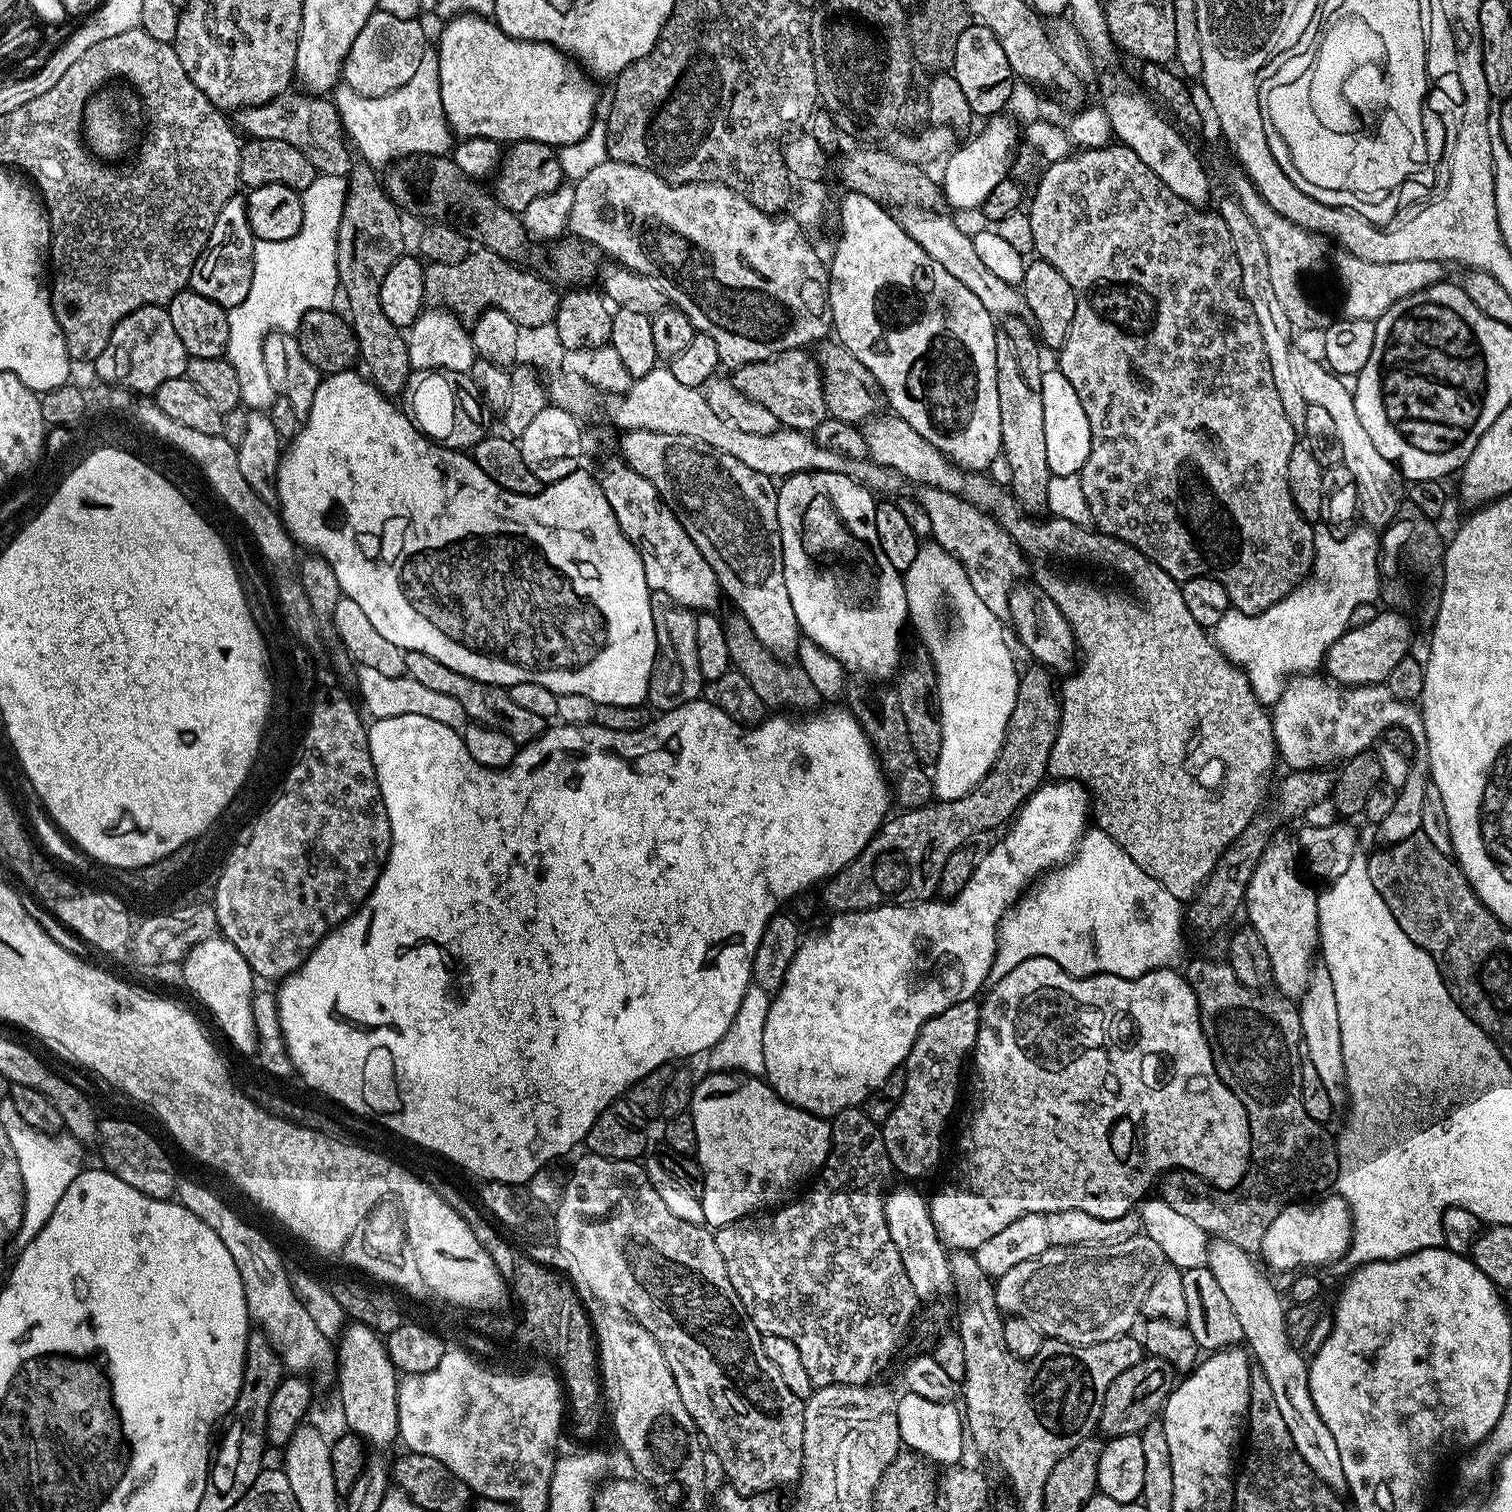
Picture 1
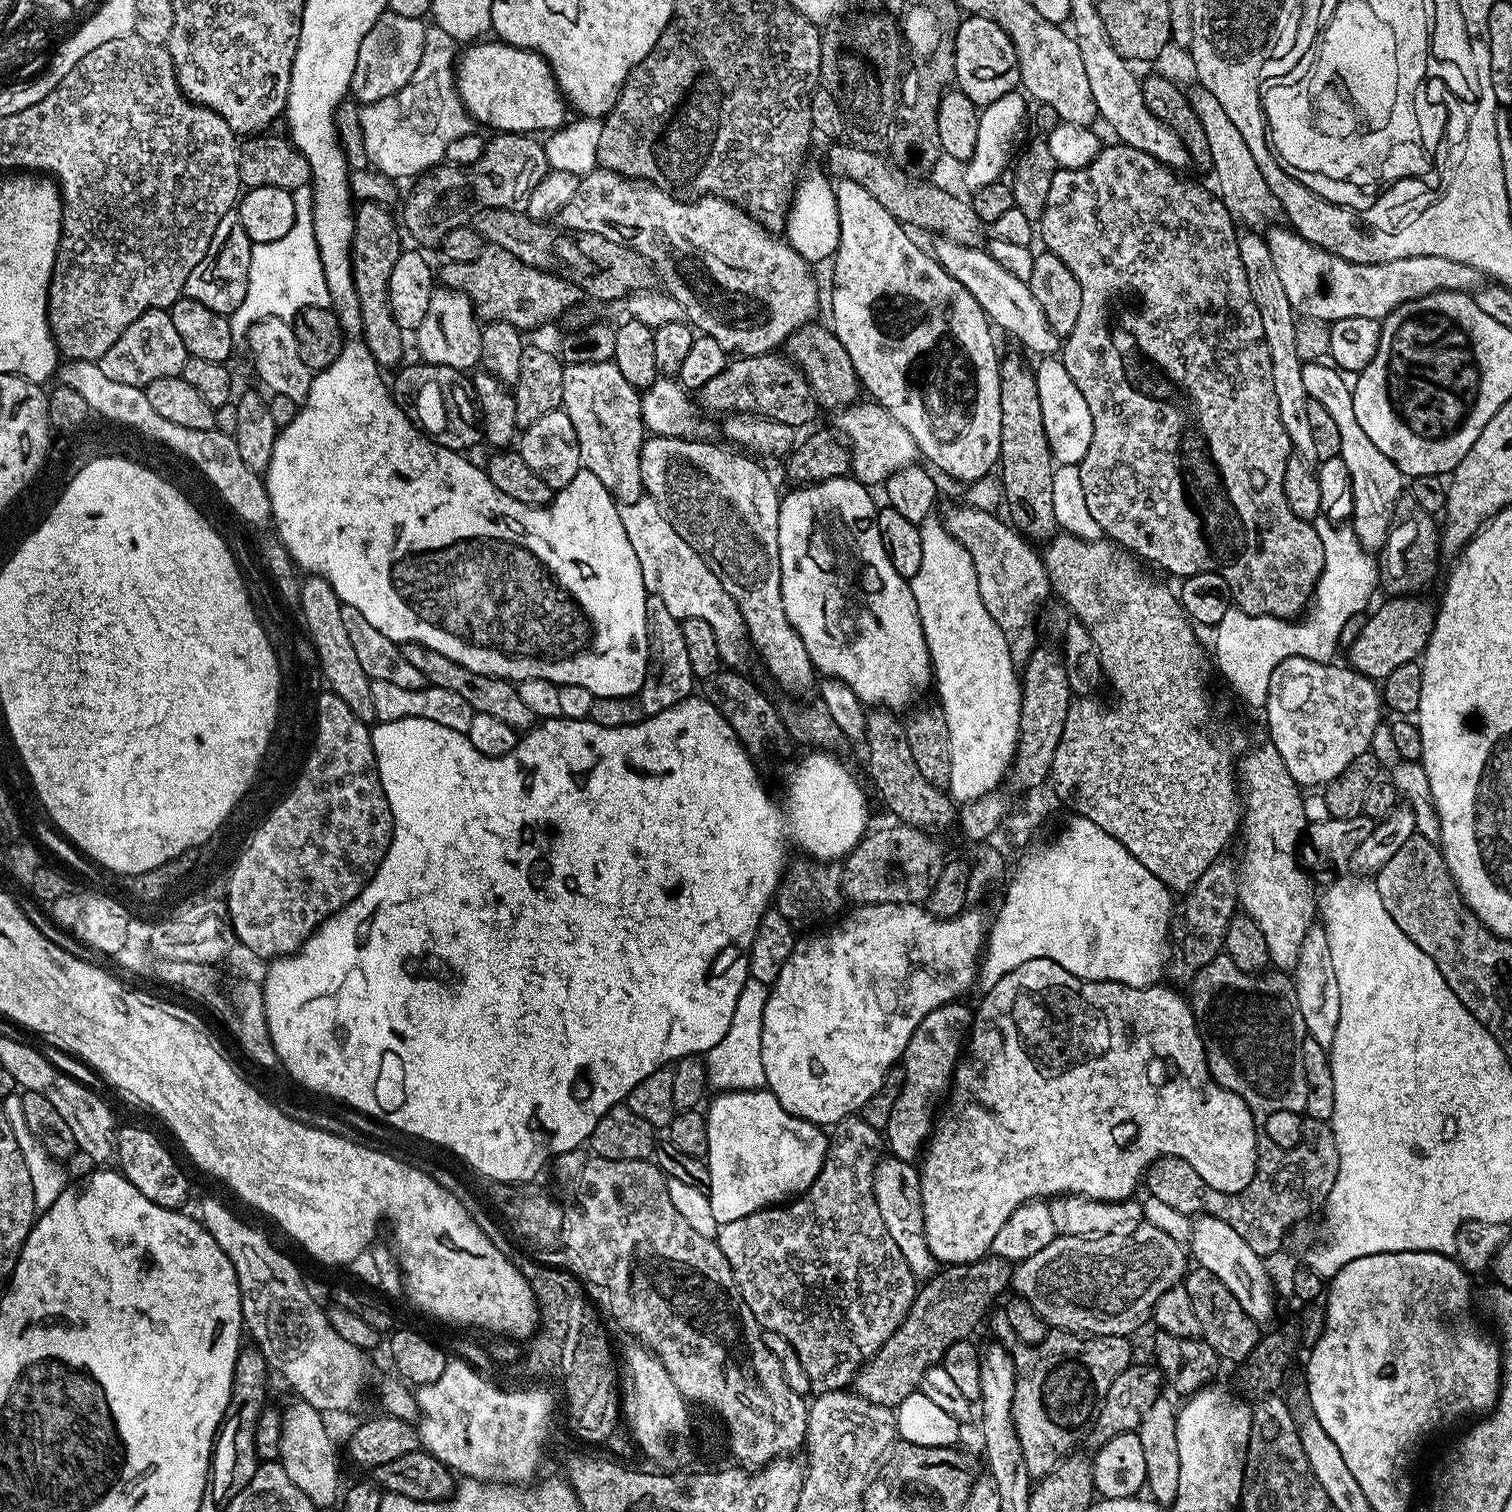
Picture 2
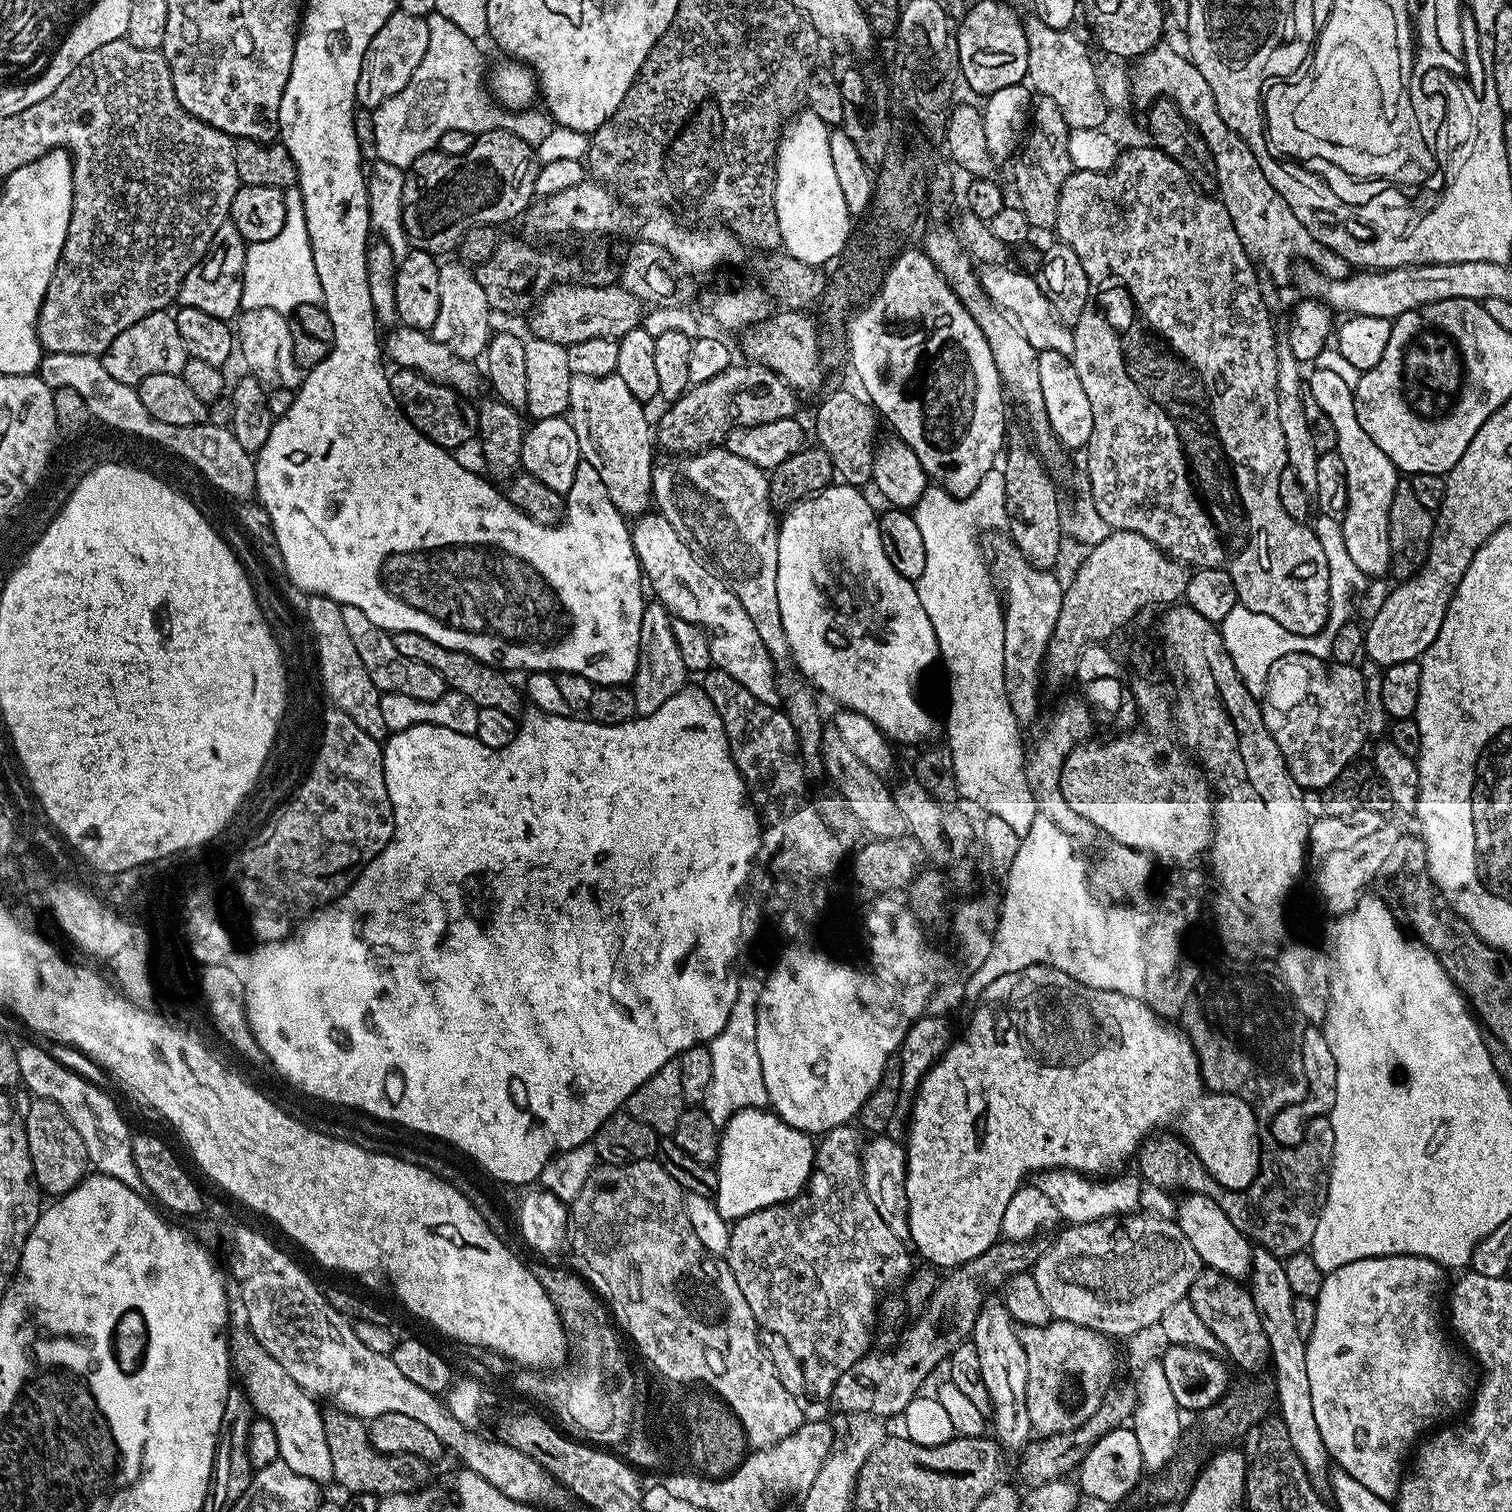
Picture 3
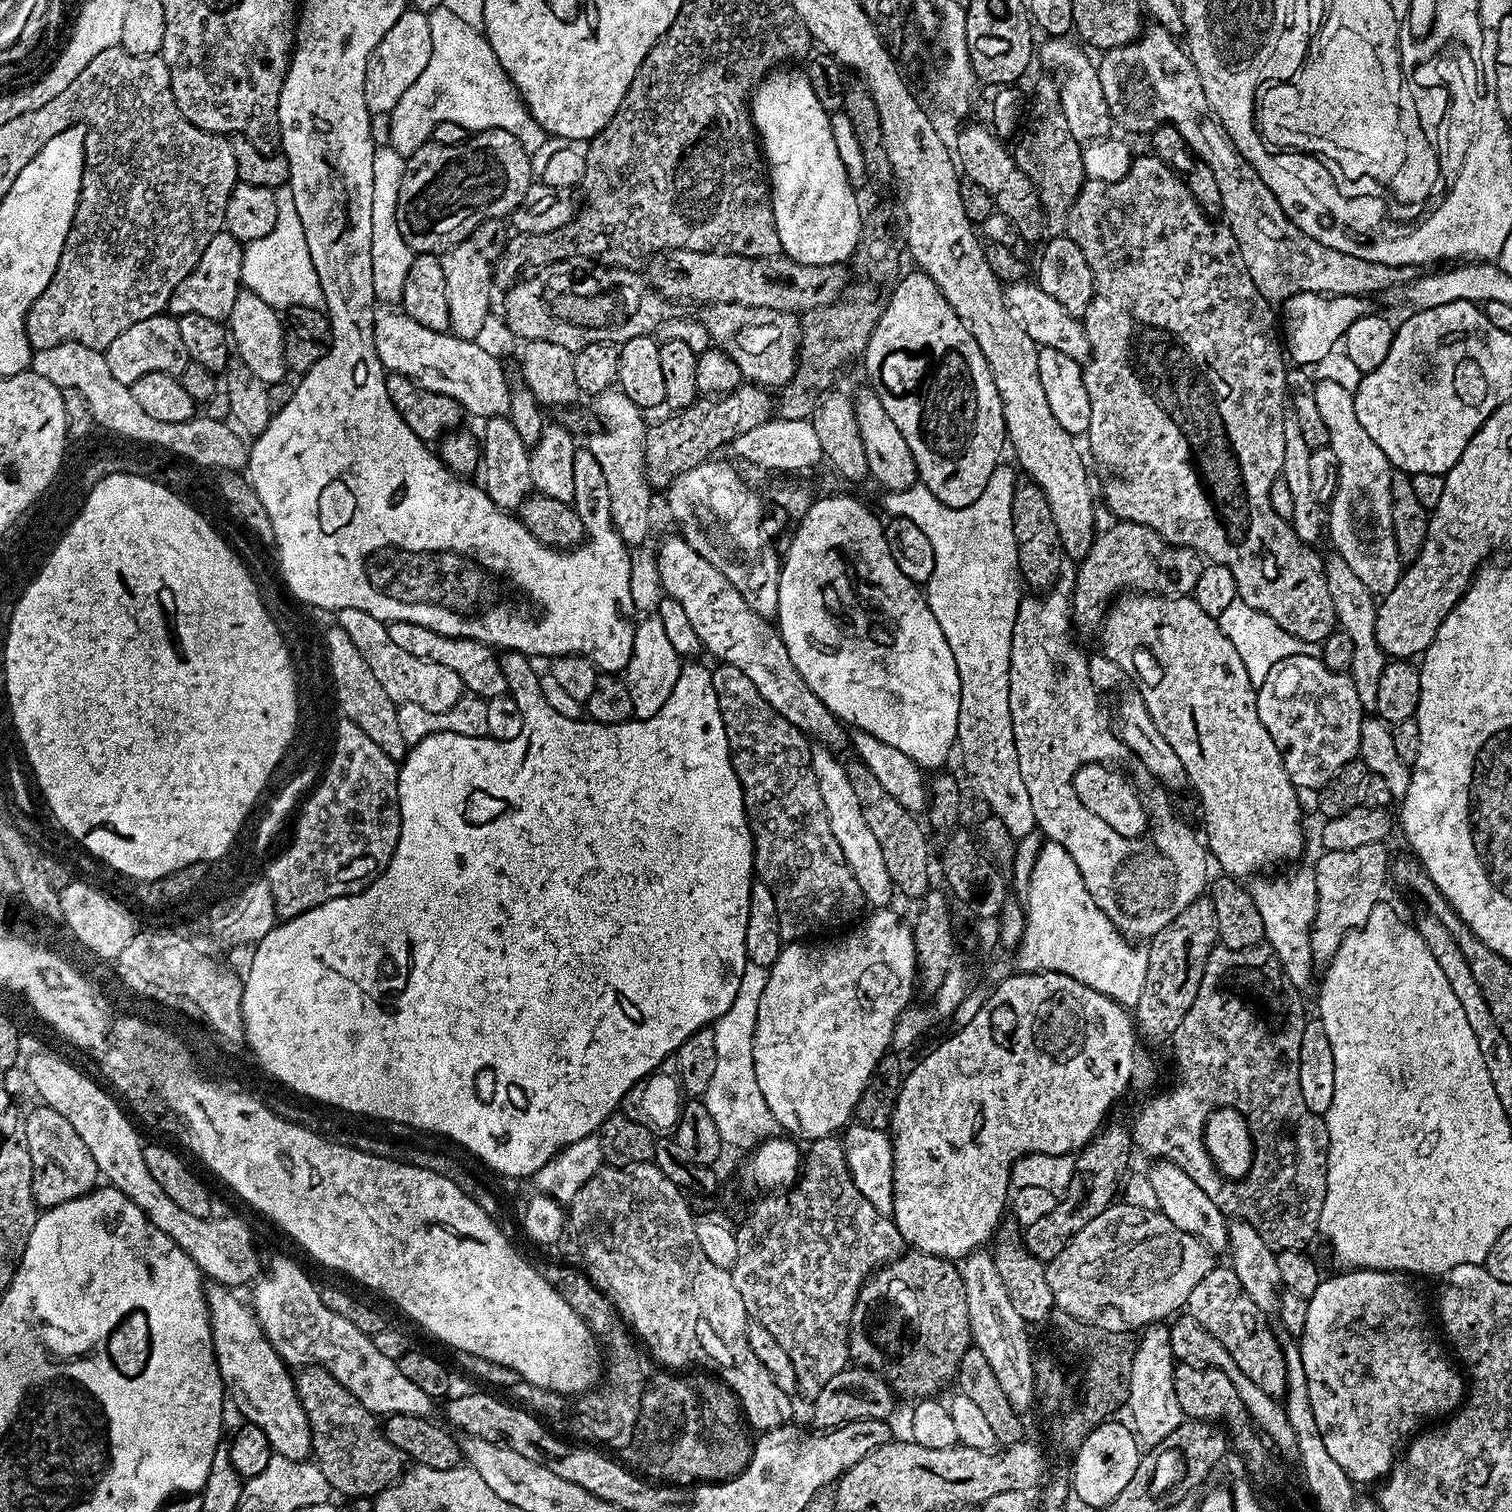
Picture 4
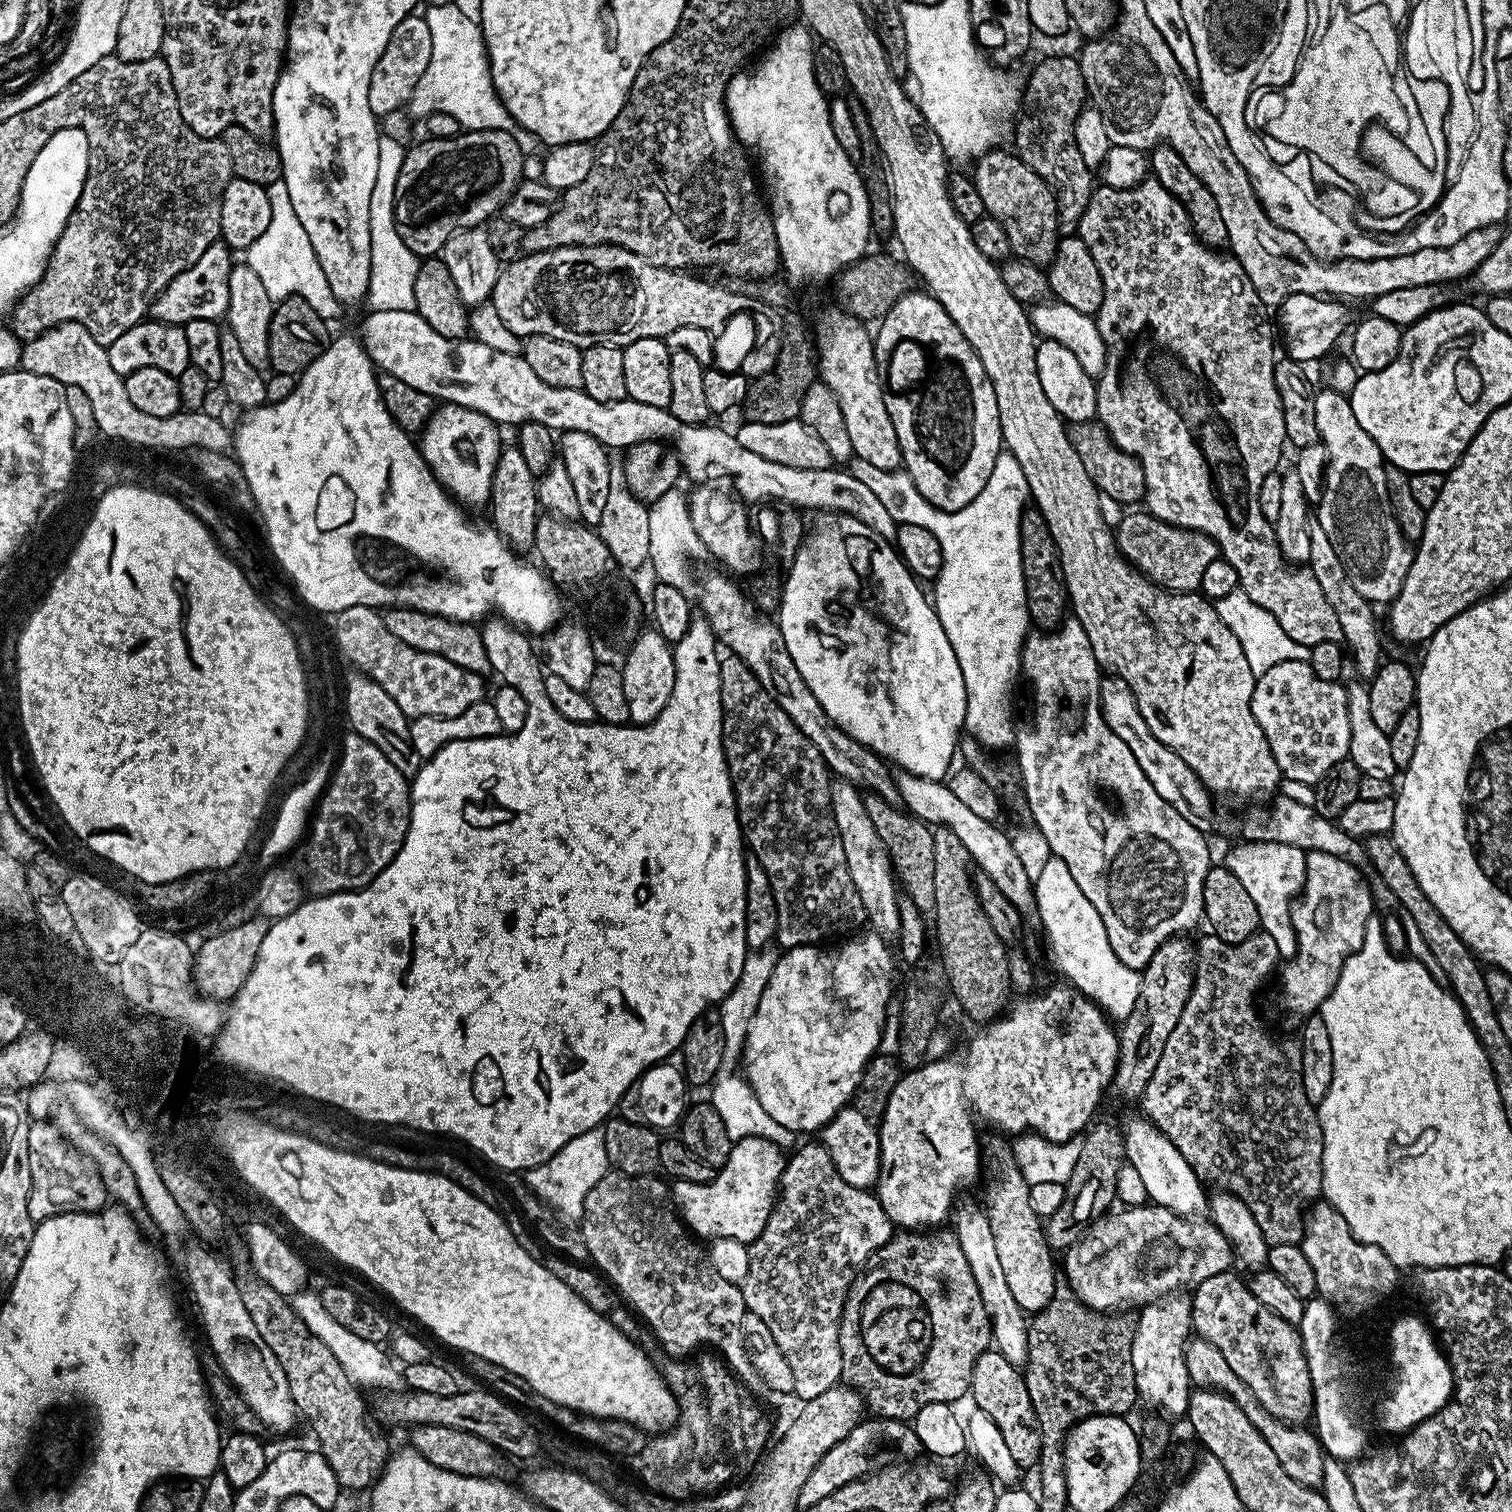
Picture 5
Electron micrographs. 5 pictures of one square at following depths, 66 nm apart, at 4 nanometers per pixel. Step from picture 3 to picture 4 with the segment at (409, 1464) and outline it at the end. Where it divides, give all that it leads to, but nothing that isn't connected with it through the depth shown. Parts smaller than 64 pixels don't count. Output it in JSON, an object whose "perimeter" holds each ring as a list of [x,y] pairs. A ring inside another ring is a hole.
{"perimeter":[[[305,1367],[295,1373],[294,1379],[296,1393],[310,1422],[315,1463],[326,1474],[333,1493],[341,1492],[344,1498],[375,1498],[404,1475],[404,1452],[384,1437],[377,1413],[362,1406],[325,1368]]]}

